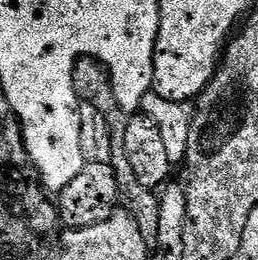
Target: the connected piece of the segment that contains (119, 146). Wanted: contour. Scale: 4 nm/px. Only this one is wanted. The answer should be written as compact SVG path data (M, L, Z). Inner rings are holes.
M82 58L75 63L75 71L72 73L72 81L75 85L75 91L81 102L92 105L107 123L107 129L111 135L112 157L109 163L116 173L118 182L118 194L120 196L120 207L125 214L136 221L136 229L140 229L140 237L148 241L156 237L156 229L160 229L160 205L159 196L151 188L140 185L136 173L132 173L132 164L128 161L128 153L124 149L124 133L126 132L126 121L128 116L121 111L116 103L116 95L112 91L112 81L109 79L109 73L101 63L95 59Z

